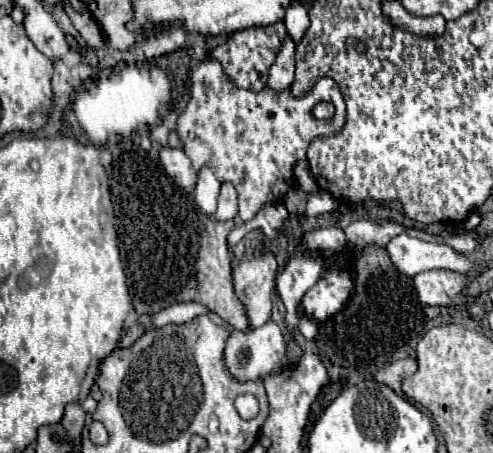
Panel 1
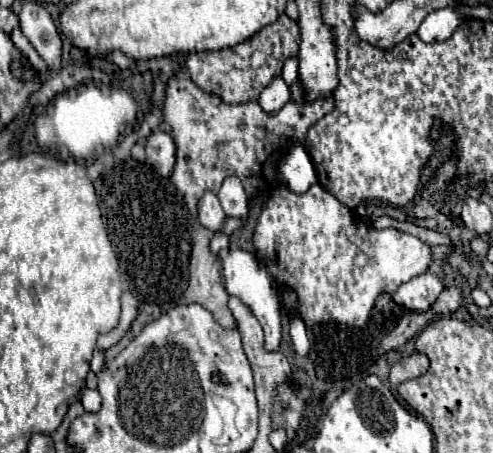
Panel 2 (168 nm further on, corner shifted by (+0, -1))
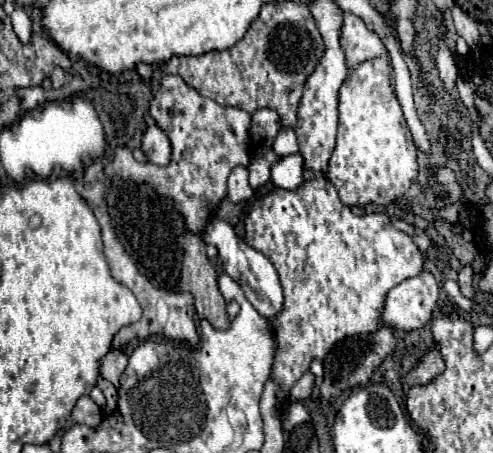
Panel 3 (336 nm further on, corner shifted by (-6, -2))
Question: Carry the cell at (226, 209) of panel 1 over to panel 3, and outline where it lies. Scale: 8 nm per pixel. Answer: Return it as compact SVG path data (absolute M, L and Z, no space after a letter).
M236 166L228 178L228 200L230 202L246 202L254 196L254 190L248 184L248 168Z

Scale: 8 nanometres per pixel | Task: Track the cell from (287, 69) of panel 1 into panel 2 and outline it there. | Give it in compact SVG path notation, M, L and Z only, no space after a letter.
M274 79L270 87L266 87L262 93L260 93L260 107L266 111L266 113L276 113L280 111L286 103L290 101L290 89L288 85L284 83L284 79Z

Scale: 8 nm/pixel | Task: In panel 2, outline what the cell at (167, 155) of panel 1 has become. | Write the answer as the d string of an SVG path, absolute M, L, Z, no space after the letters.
M154 131L146 139L146 161L154 167L154 171L162 177L168 177L174 169L176 159L176 147L168 133Z

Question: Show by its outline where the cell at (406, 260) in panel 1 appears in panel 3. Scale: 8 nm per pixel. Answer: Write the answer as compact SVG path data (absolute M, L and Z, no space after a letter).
M322 176L306 180L306 184L294 192L276 188L260 198L246 216L246 242L274 264L284 288L284 308L272 320L278 344L272 376L282 386L282 402L288 398L288 388L308 372L312 358L324 360L330 348L346 336L378 332L386 294L402 280L418 276L424 266L422 252L414 240L396 230L384 212L354 216L350 208L340 202L336 188Z

